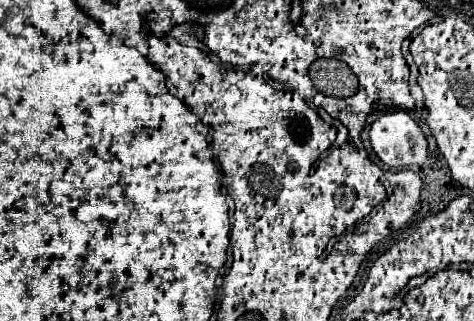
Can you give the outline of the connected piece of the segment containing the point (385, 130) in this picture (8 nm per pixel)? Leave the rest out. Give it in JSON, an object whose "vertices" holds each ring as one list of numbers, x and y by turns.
{"vertices":[[390,110,378,116,370,126,370,144,390,168,422,166,428,158,428,142,406,110]]}

